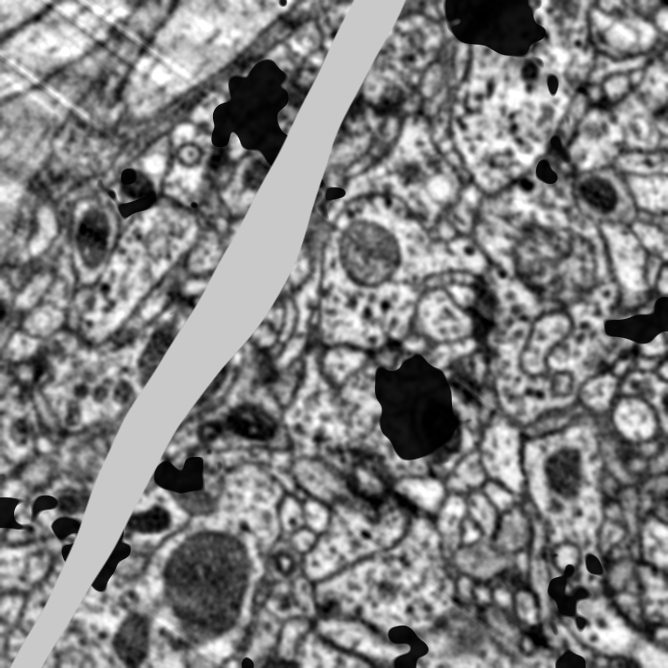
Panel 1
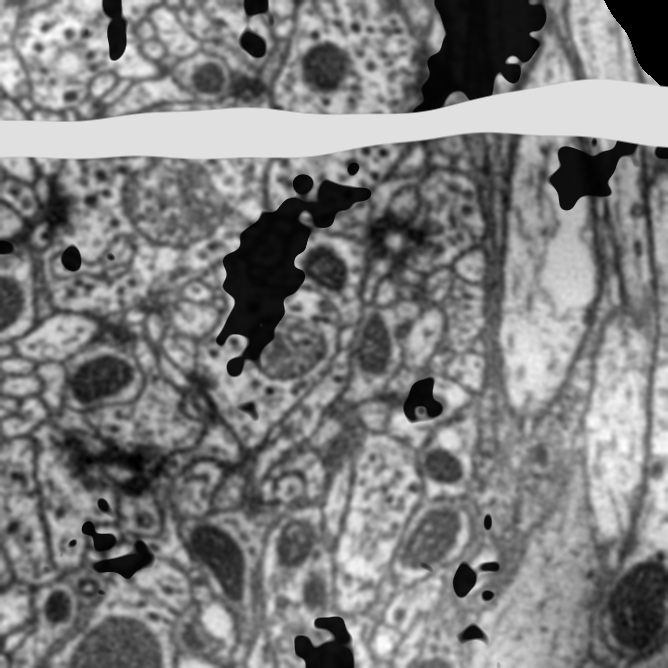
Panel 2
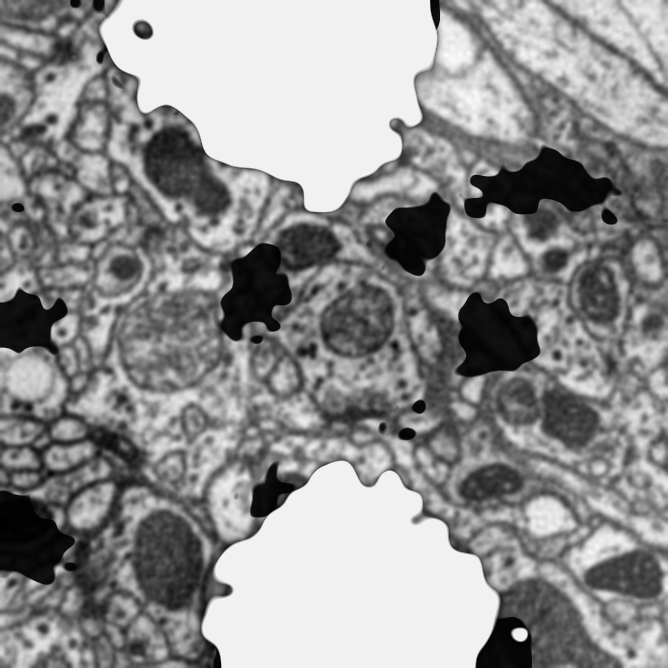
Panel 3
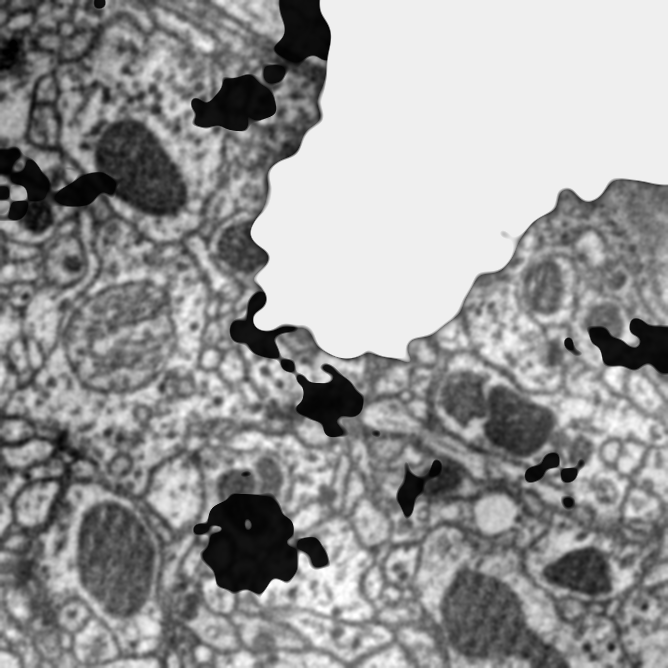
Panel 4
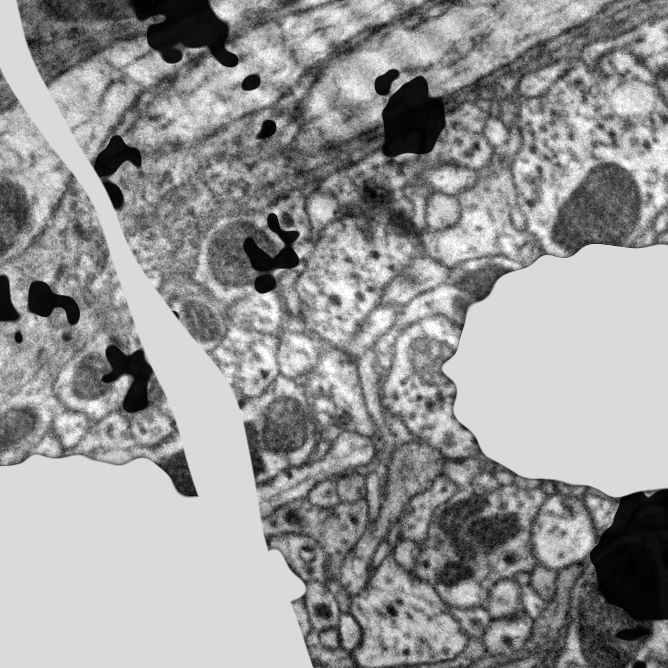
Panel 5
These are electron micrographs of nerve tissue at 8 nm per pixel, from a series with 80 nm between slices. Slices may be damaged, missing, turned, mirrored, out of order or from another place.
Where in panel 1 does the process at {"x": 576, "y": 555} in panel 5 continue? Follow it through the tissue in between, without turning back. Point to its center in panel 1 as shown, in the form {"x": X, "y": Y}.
{"x": 503, "y": 447}

